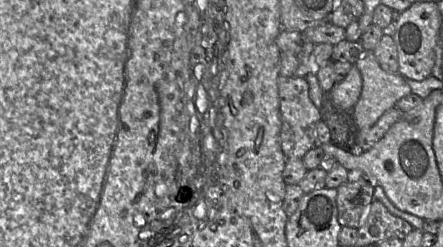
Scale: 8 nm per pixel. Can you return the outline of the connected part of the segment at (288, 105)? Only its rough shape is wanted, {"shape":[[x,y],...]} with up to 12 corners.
{"shape":[[279,76],[281,148],[302,159],[317,143],[320,109],[305,77]]}

